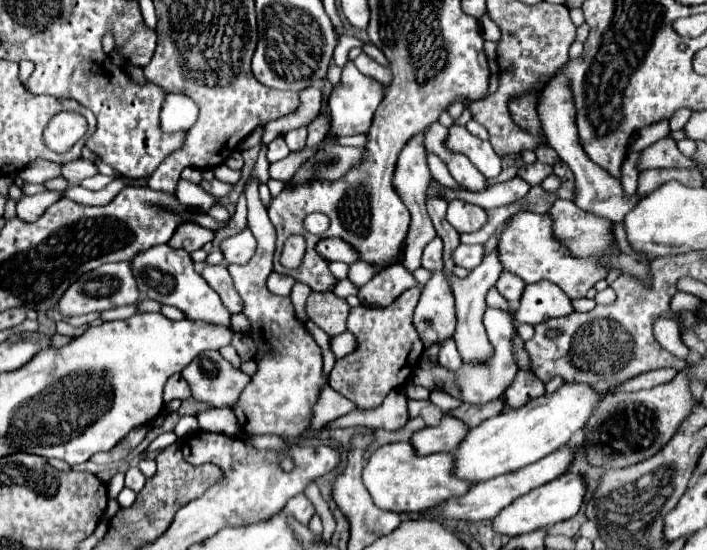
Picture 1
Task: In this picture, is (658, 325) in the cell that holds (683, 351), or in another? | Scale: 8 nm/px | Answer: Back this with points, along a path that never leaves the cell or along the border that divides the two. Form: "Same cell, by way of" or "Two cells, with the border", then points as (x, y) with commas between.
Same cell, by way of (671, 338)

